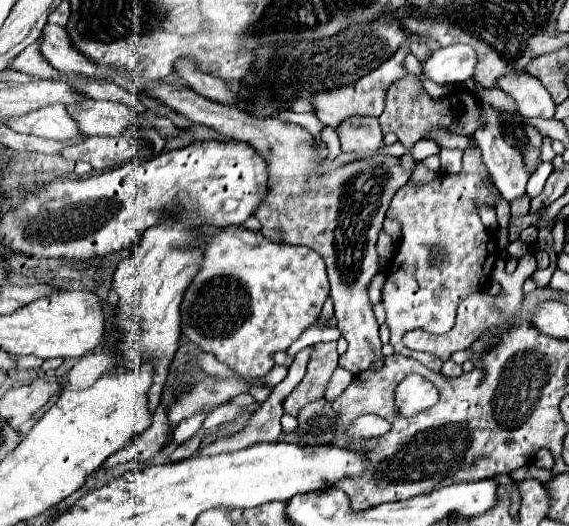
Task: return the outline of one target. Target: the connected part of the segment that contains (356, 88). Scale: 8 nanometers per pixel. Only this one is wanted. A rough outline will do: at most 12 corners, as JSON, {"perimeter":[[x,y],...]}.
{"perimeter":[[409,45],[353,85],[311,93],[319,121],[381,115]]}

